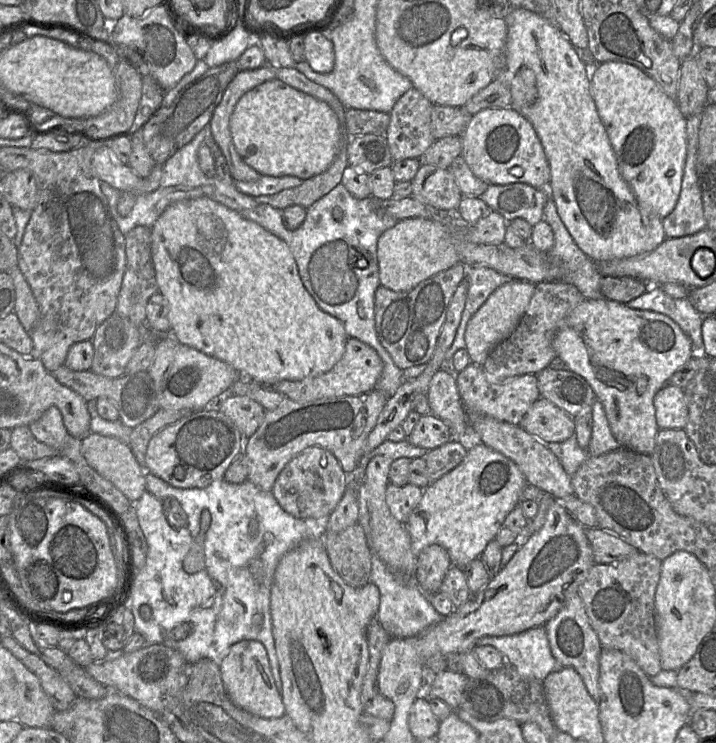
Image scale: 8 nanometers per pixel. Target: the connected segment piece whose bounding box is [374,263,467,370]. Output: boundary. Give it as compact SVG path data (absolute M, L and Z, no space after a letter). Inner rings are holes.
M458 263L420 282L415 288L405 292L395 292L380 285L375 293L375 328L381 345L390 354L394 364L401 370L426 364L433 356L442 325L451 299L467 273L467 266Z

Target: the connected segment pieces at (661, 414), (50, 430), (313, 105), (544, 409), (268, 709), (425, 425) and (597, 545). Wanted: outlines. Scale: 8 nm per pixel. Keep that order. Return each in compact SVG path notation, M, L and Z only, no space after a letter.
M667 383L654 397L655 417L659 429L684 429L688 405L683 388Z
M56 406L49 407L39 419L29 425L33 436L51 447L59 447L68 436L61 413Z
M277 78L241 96L229 127L236 151L260 175L311 178L331 165L341 147L341 124L333 109Z
M541 397L531 405L519 426L546 443L562 443L575 432L573 417Z
M242 640L233 644L219 670L226 694L237 707L262 718L280 718L286 714L275 687L267 652L259 641Z
M433 414L421 416L406 439L414 446L430 451L452 440L449 428Z
M585 528L595 563L610 564L627 558L637 550L619 537L596 528Z

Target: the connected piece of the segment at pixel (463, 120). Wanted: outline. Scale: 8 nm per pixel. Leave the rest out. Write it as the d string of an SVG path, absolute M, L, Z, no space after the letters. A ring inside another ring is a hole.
M433 105L431 129L435 140L448 136L461 136L472 116L463 107Z

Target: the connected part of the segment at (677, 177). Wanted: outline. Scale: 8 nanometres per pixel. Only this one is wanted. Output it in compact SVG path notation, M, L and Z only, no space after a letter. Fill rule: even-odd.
M608 61L603 63L597 63L595 64L595 68L590 70L591 70L590 74L591 96L596 105L598 115L608 134L610 144L617 159L619 172L622 178L630 186L640 208L644 212L650 212L663 219L674 210L681 191L682 178L684 174L684 166L687 155L687 134L686 134L687 118L680 111L676 99L669 97L661 89L661 87L657 84L657 82L654 79L652 79L649 75L647 75L641 69L632 64L625 62Z

